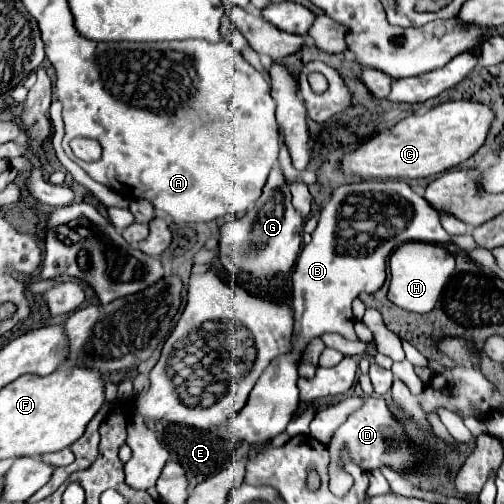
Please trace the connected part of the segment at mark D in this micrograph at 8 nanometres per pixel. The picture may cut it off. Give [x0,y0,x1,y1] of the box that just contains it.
[327,396,423,472]

